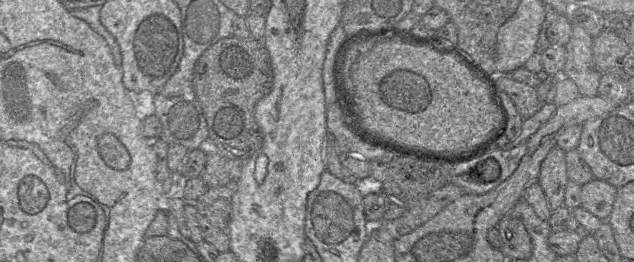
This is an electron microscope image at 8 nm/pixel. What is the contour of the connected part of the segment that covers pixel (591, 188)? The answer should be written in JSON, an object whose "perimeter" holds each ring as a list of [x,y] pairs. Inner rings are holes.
{"perimeter":[[[593,179],[582,185],[580,206],[601,220],[607,220],[611,214],[618,188],[612,184]]]}

